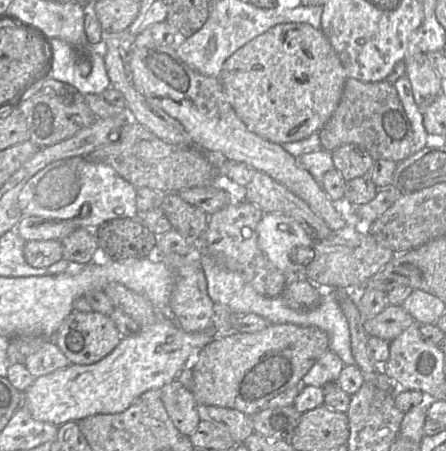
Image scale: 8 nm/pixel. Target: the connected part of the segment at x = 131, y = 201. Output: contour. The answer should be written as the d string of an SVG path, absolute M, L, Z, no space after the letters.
M74 156L38 171L20 191L18 204L24 216L74 220L77 227L94 229L108 220L136 216L136 191L111 166Z

